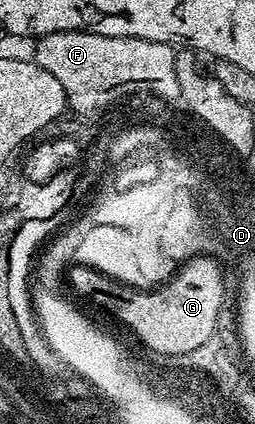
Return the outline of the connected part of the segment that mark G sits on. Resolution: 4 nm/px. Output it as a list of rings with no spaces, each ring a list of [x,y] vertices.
[[[209,255],[190,257],[169,281],[153,289],[143,289],[122,283],[95,267],[74,265],[69,268],[68,283],[84,298],[115,315],[138,338],[135,340],[141,346],[156,353],[181,357],[208,341],[216,329],[218,302],[226,290],[221,270],[219,260]]]

